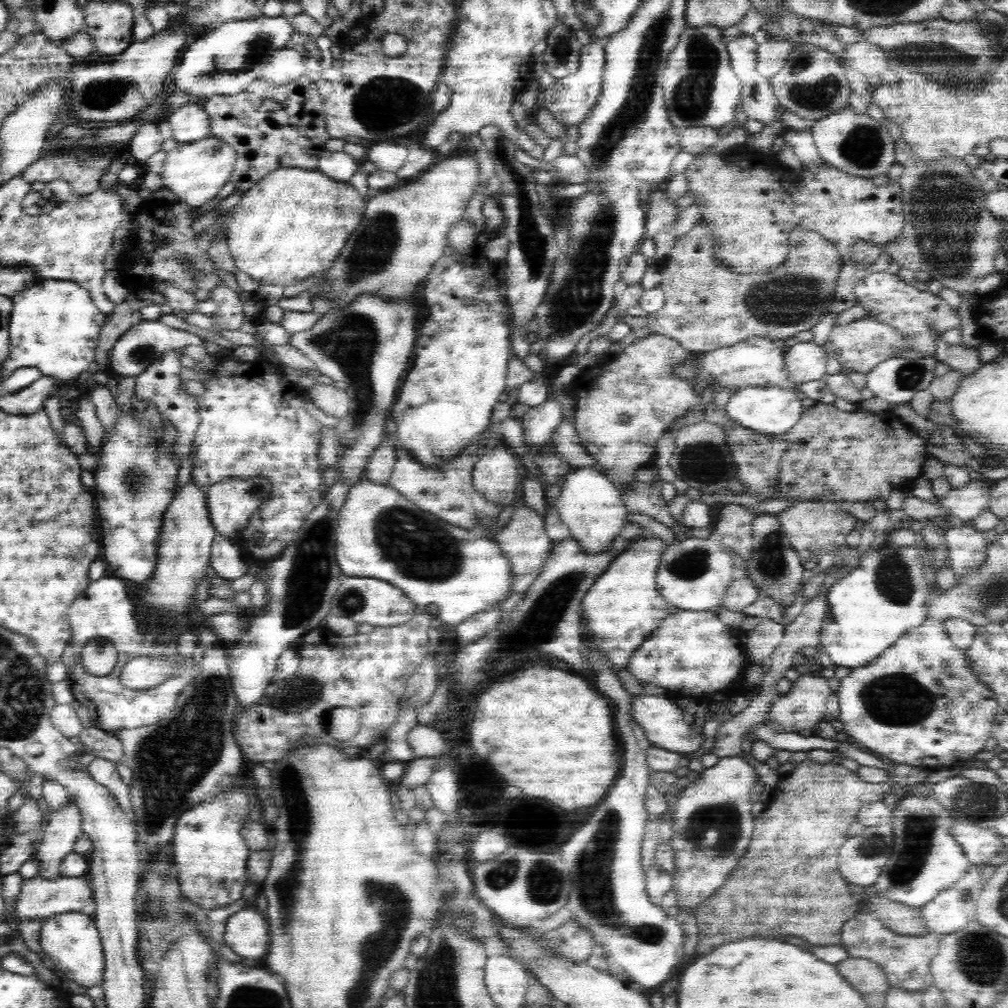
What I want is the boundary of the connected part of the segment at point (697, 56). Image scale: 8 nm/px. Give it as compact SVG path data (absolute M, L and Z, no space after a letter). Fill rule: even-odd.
M698 26L686 28L680 36L680 43L668 58L663 78L663 97L668 108L670 123L675 127L709 126L720 128L735 121L736 108L741 104L741 80L731 66L728 46L719 26Z

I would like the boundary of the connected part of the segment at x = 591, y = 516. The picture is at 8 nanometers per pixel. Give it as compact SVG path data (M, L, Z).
M580 468L565 474L560 496L554 499L556 511L567 527L571 537L588 554L601 554L623 532L628 523L626 505L622 502L619 488L598 468Z

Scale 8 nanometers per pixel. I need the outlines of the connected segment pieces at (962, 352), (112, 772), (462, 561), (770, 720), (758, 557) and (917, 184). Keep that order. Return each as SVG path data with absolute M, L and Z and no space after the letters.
M939 332L938 337L935 338L935 353L933 354L937 360L946 362L952 370L960 371L962 377L970 376L980 365L984 362L980 361L978 351L968 349L962 344L950 345L946 343L942 337L943 332Z
M95 758L90 764L85 766L85 771L88 772L94 780L107 786L121 808L126 811L126 813L132 814L133 809L132 803L130 803L128 785L122 781L122 778L116 770L116 764L117 761Z
M364 479L354 484L336 518L336 561L341 574L390 581L414 602L418 611L436 605L438 614L434 619L438 622L442 620L446 624L460 624L490 606L501 605L511 592L512 568L495 540L466 540L466 536L458 532L458 527L454 528L454 524L442 522L442 519L421 509L387 484L376 484Z
M819 673L802 675L792 682L792 688L787 694L781 694L780 698L770 706L770 712L761 723L778 732L800 732L816 728L823 720L826 712L826 697L830 694L828 679L821 677Z
M757 514L753 518L753 550L748 557L747 577L761 592L762 598L770 598L787 609L795 602L795 593L802 591L805 570L803 560L791 548L789 537L783 533L778 514Z
M899 140L895 142L895 163L902 168L898 184L903 191L903 229L885 246L885 251L900 268L927 272L933 280L960 295L976 293L974 282L996 271L996 251L1005 241L1007 220L984 207L987 194L983 182L976 180L973 168L963 159L924 161L906 141Z

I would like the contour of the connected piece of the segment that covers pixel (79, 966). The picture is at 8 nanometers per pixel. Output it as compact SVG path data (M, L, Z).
M90 911L63 912L42 921L40 934L42 957L61 977L90 988L102 986L105 958L101 936Z

